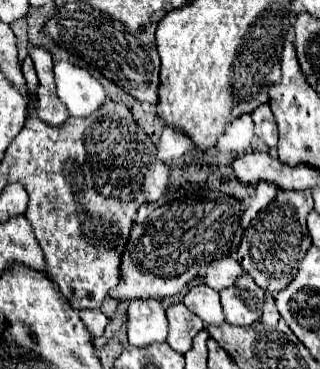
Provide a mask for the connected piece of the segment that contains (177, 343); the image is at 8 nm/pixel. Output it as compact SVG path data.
M176 303L176 305L170 305L166 309L166 317L168 317L168 325L170 325L170 331L168 331L168 345L172 349L176 349L178 353L186 353L192 345L192 339L194 335L204 327L202 319L188 311L182 303Z

